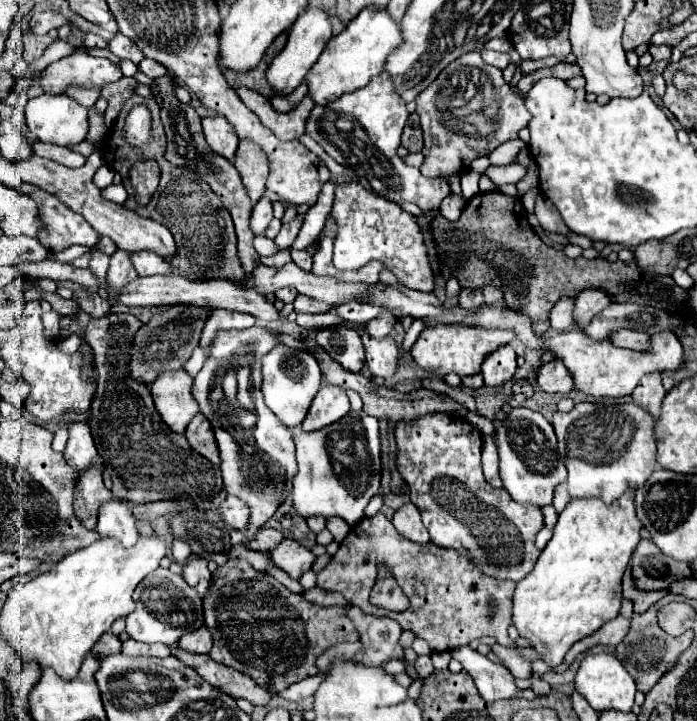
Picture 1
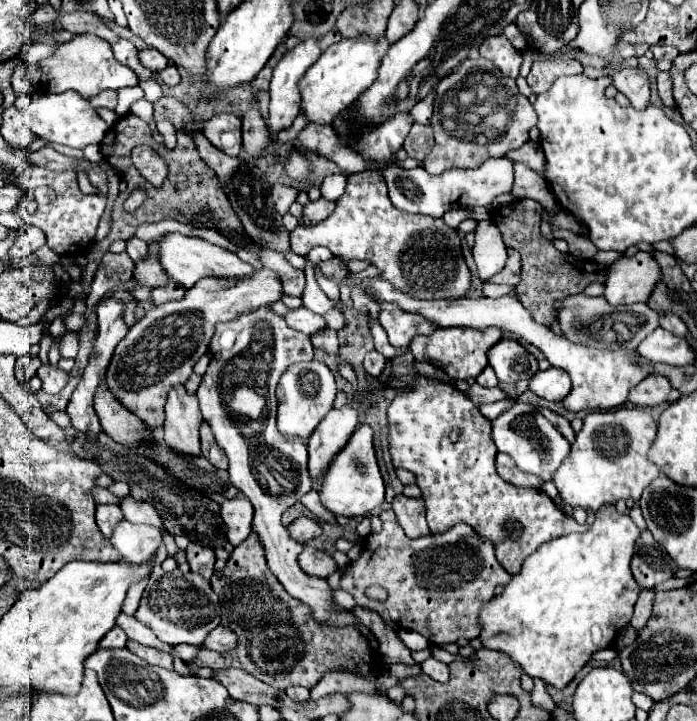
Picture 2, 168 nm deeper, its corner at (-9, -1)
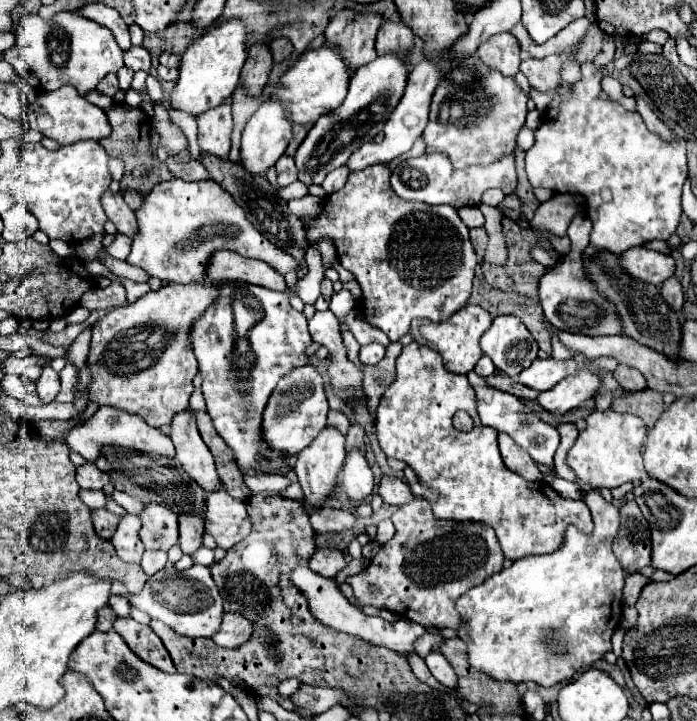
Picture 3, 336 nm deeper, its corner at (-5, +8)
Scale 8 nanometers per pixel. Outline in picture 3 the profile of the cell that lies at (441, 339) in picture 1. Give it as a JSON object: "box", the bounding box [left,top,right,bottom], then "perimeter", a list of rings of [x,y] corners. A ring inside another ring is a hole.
{"box":[411,306,491,374],"perimeter":[[[465,306],[459,312],[455,312],[445,322],[427,322],[427,320],[415,320],[411,322],[411,334],[419,344],[427,344],[433,350],[437,350],[443,356],[443,364],[453,374],[467,374],[475,368],[479,358],[483,356],[483,350],[479,346],[479,338],[483,332],[491,326],[491,316],[481,306]]]}

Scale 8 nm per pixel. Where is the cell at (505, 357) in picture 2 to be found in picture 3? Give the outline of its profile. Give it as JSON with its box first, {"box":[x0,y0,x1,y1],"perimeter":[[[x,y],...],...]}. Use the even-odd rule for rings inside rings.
{"box":[481,314,539,378],"perimeter":[[[511,314],[493,318],[491,328],[481,338],[481,348],[493,360],[495,368],[511,378],[531,366],[539,350],[521,318]]]}

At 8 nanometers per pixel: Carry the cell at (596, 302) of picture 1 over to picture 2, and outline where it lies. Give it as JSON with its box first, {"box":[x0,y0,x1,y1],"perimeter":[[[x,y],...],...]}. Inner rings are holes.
{"box":[603,251,659,303],"perimeter":[[[639,251],[631,257],[623,255],[611,265],[611,275],[607,275],[603,297],[611,303],[645,303],[651,287],[655,287],[657,281],[659,267],[649,253]]]}

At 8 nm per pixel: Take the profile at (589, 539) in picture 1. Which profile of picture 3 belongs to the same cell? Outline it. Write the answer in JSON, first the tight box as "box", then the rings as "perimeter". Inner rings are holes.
{"box":[457,490,625,688],"perimeter":[[[593,490],[585,494],[595,530],[591,536],[581,534],[575,526],[567,528],[565,542],[555,554],[527,556],[515,560],[511,568],[489,576],[483,584],[471,588],[457,600],[461,624],[457,636],[467,646],[469,664],[493,680],[503,682],[535,682],[551,688],[563,680],[571,680],[581,668],[595,664],[611,652],[611,636],[619,628],[623,612],[623,580],[625,570],[617,562],[611,542],[619,532],[619,510]]]}

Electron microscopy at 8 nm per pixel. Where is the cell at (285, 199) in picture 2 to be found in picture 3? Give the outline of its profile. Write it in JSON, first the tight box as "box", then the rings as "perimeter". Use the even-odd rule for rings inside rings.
{"box":[275,154,297,186],"perimeter":[[[283,154],[283,158],[279,158],[279,162],[275,164],[275,170],[277,170],[277,182],[281,186],[287,186],[297,180],[295,162],[293,162],[293,156],[289,156],[289,154]]]}

